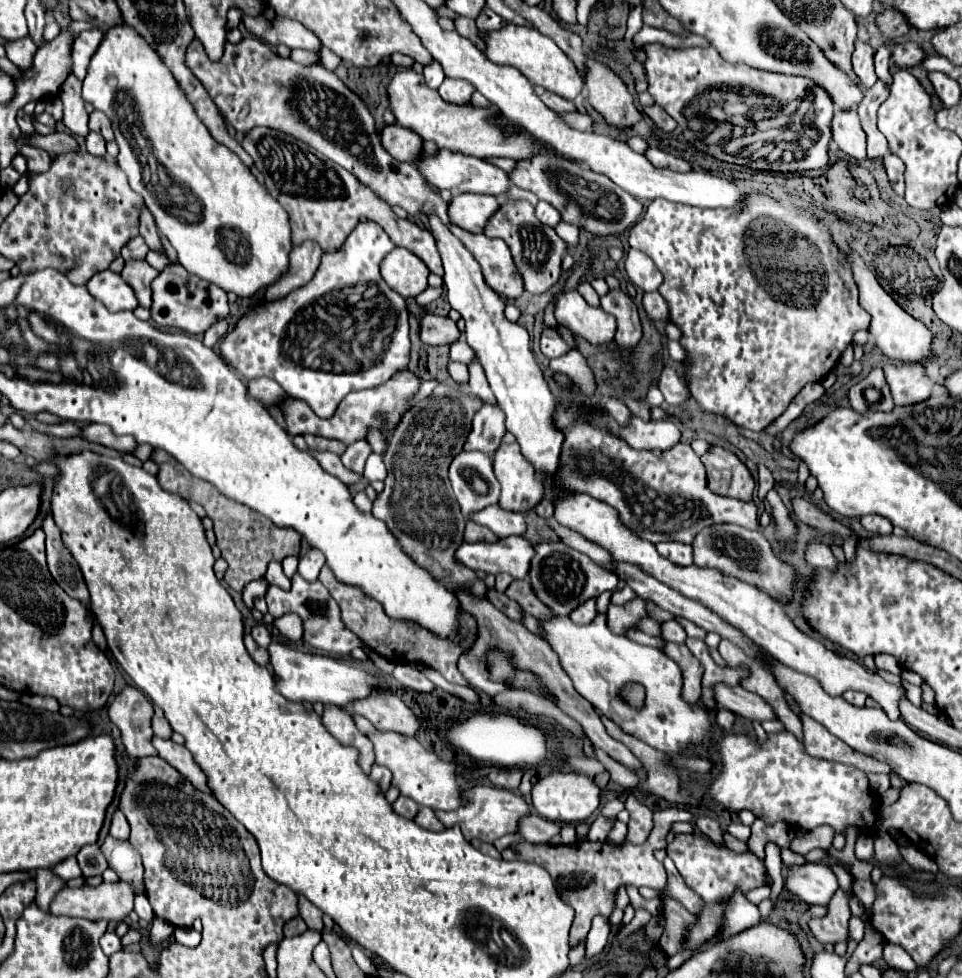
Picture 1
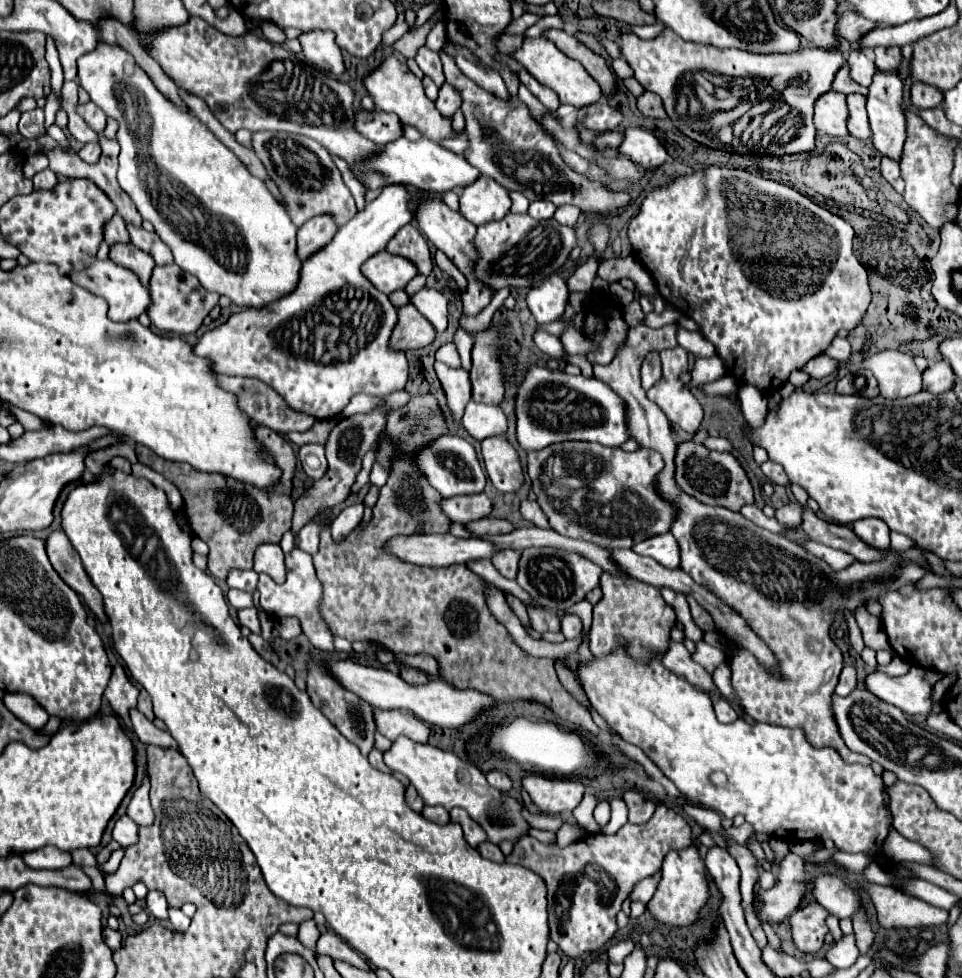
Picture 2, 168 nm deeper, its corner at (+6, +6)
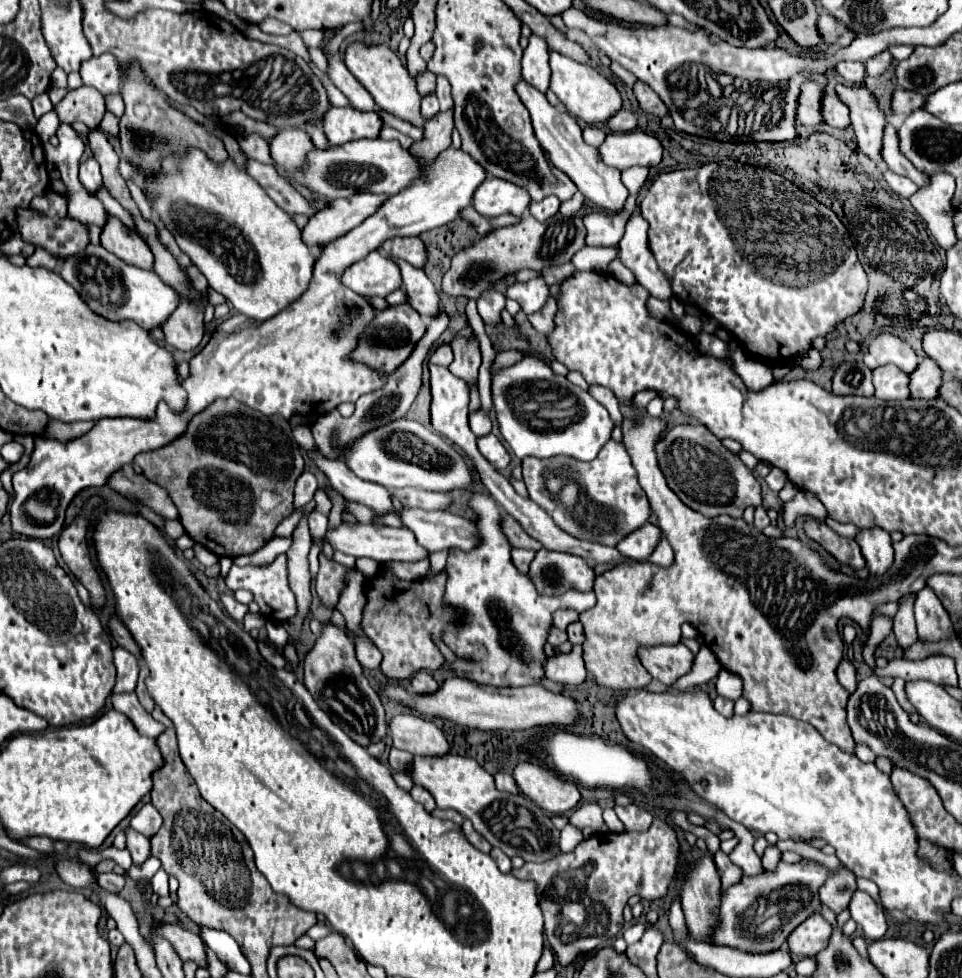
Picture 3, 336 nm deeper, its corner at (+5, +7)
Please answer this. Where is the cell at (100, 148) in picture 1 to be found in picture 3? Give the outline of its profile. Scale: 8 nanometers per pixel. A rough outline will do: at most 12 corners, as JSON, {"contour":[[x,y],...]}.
{"contour":[[89,158],[79,168],[79,182],[89,194],[101,190],[97,160]]}

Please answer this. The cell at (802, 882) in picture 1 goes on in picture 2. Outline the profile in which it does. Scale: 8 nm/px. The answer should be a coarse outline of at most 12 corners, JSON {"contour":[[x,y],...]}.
{"contour":[[818,873],[812,895],[838,919],[858,909],[858,895],[838,875]]}

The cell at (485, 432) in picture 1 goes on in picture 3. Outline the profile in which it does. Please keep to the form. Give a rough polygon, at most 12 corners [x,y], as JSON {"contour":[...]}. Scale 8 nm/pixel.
{"contour":[[485,290],[477,298],[477,310],[485,324],[497,326],[505,296]]}

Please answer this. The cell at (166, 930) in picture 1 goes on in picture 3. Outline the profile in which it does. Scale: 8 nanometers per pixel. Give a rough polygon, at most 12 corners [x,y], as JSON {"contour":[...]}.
{"contour":[[157,870],[151,888],[159,896],[169,896],[167,872]]}

